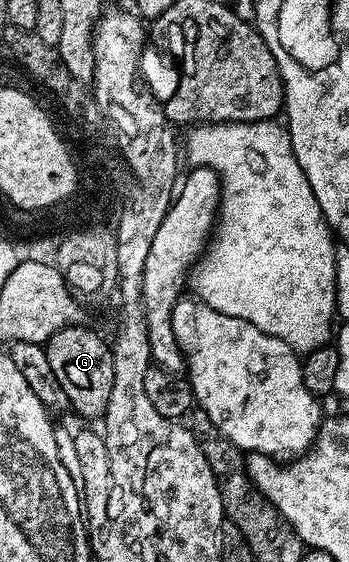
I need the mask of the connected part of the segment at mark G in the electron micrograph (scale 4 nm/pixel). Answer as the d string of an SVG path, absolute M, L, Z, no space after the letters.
M71 326L52 334L44 347L47 358L60 386L68 396L70 408L78 411L86 420L105 417L108 398L112 394L111 345L106 344L90 328Z

